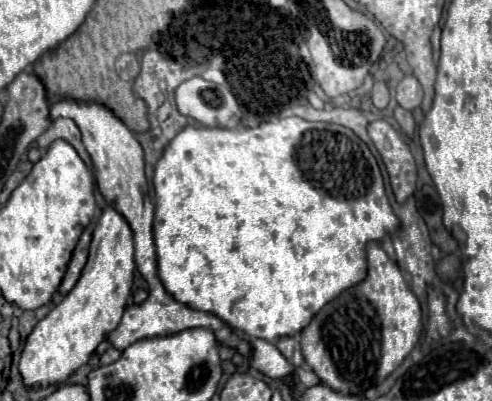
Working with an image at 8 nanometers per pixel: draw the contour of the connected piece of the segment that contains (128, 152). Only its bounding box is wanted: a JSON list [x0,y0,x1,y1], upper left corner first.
[50,99,160,283]

